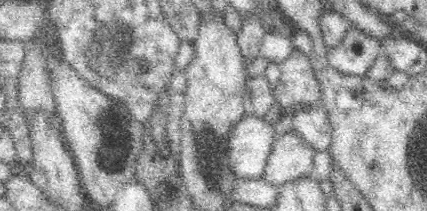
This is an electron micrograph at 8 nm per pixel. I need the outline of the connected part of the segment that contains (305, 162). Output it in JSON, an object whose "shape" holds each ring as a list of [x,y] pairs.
{"shape":[[[290,130],[273,141],[271,155],[260,178],[276,187],[311,173],[315,150],[306,145],[296,132]]]}

